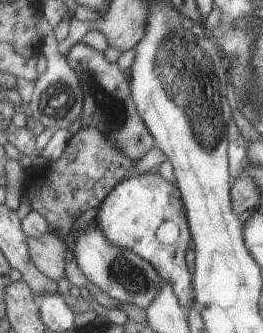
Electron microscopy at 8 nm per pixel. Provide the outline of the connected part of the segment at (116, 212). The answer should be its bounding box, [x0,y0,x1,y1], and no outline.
[93,168,195,309]

